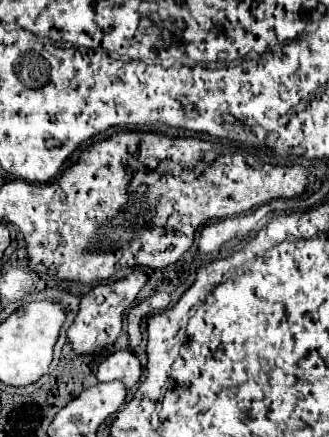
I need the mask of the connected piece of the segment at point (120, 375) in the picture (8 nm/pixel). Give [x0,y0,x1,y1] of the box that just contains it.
[97,348,141,388]

